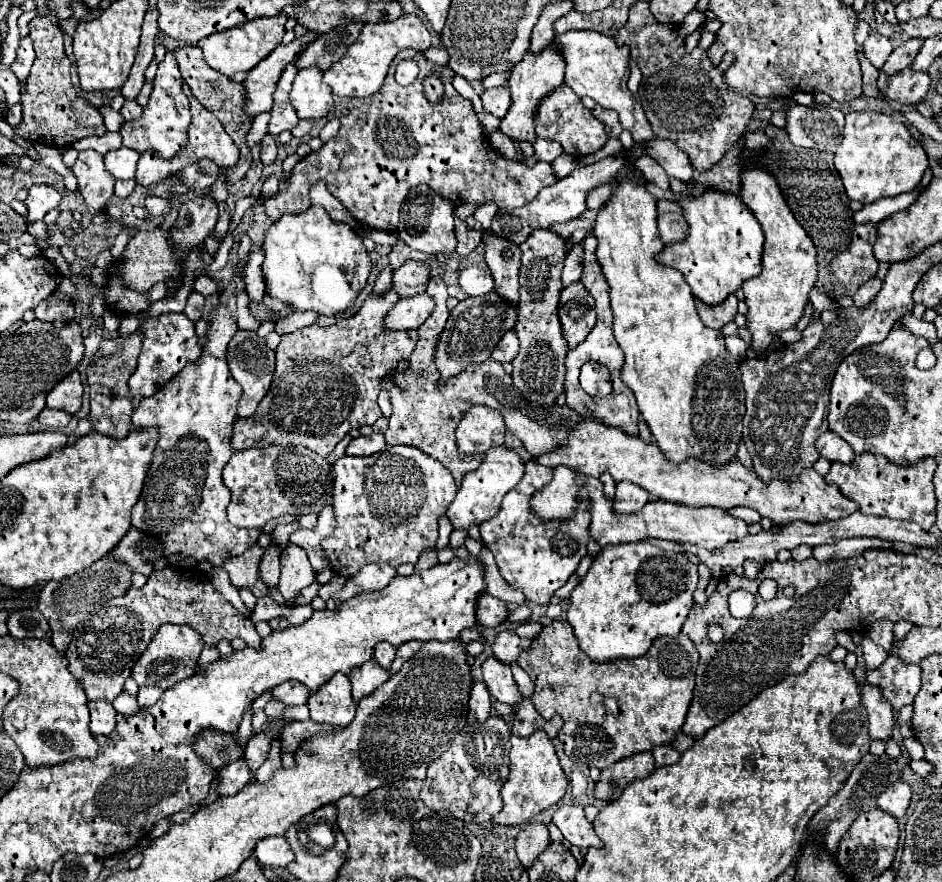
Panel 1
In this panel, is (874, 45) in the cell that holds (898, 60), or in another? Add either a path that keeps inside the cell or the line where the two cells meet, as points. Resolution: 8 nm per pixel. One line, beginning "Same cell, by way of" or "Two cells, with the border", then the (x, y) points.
Two cells, with the border (880, 69), (885, 65), (887, 58), (890, 56), (890, 53), (894, 50), (894, 45)

